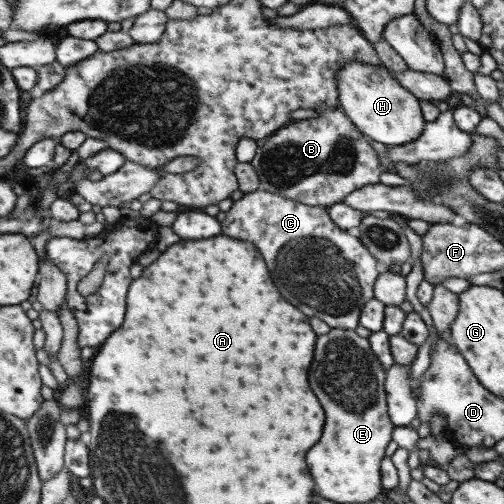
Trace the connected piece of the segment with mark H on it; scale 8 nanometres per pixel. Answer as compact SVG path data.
M352 61L343 66L337 78L337 91L340 109L356 125L357 130L373 141L387 146L398 147L414 142L422 136L426 122L420 107L419 98L393 77L389 69Z

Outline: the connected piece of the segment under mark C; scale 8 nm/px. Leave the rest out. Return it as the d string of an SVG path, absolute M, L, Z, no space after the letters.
M258 189L244 193L240 200L233 201L222 222L222 234L252 242L262 252L280 294L306 316L316 316L331 328L358 328L362 307L375 297L374 285L379 275L376 271L376 258L358 238L336 226L327 207L308 206Z

